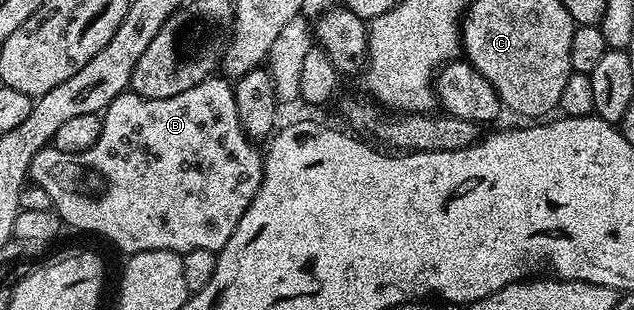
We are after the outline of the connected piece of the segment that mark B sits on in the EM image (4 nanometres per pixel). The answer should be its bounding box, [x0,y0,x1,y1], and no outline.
[28,77,264,255]

